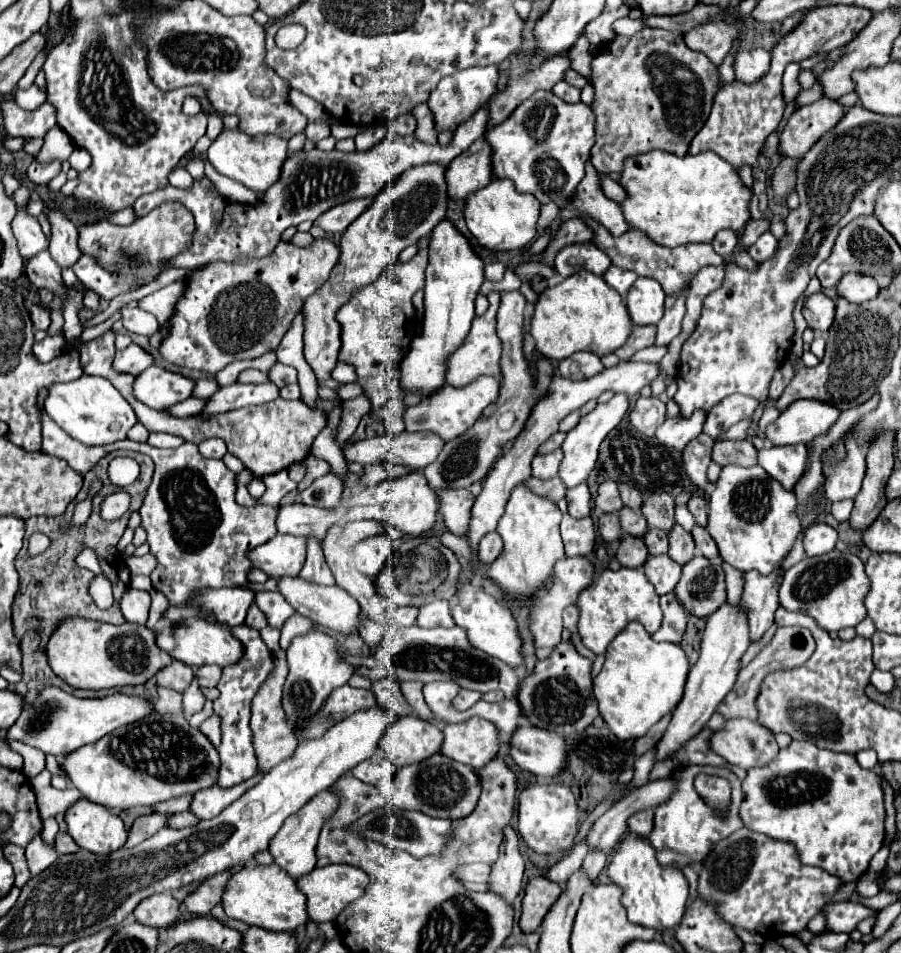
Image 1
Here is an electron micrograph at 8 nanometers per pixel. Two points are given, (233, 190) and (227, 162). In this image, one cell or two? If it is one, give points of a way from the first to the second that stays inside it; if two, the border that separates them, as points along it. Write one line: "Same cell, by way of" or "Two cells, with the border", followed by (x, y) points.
Two cells, with the border (206, 157), (219, 174), (231, 178), (231, 180), (236, 180), (239, 184), (243, 184), (249, 190), (253, 190), (259, 198)

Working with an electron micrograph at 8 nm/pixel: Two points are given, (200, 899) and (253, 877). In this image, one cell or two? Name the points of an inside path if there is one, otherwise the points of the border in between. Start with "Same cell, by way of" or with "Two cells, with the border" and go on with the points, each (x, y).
Two cells, with the border (222, 904), (223, 896), (225, 895), (225, 892), (227, 891), (229, 885), (229, 880), (232, 877), (234, 877), (234, 875), (238, 872), (238, 869)

